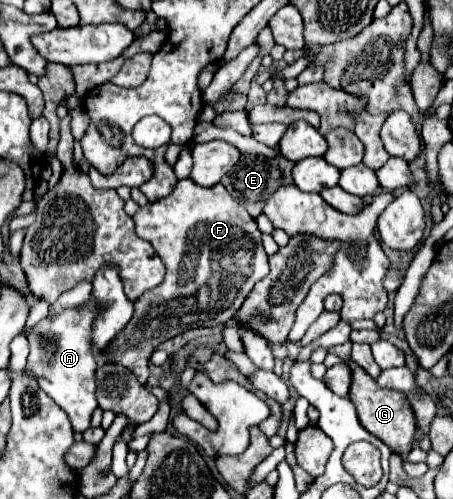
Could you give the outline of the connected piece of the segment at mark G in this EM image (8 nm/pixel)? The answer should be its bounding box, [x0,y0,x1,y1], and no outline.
[330,342,416,456]

